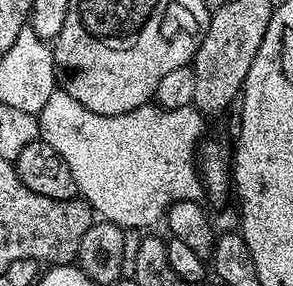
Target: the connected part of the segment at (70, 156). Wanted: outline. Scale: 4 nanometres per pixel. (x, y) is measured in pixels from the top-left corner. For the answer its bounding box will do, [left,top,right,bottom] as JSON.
[38,88,206,228]

